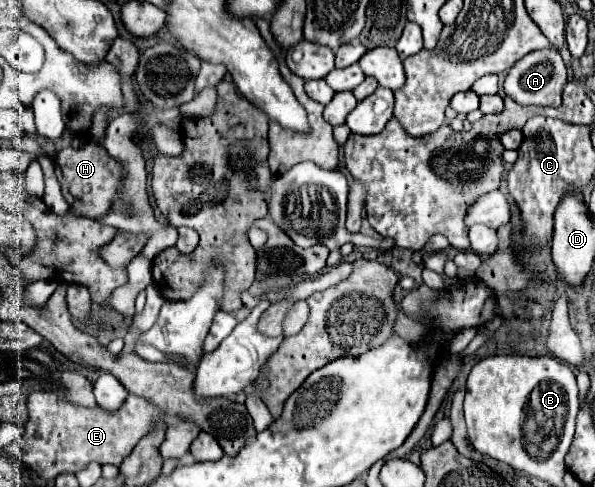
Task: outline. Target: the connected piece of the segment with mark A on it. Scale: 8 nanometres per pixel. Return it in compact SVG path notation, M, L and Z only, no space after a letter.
M539 49L531 51L523 59L519 59L505 79L505 93L519 105L549 105L559 107L561 105L561 93L567 83L567 69L561 59L561 55L555 49Z

